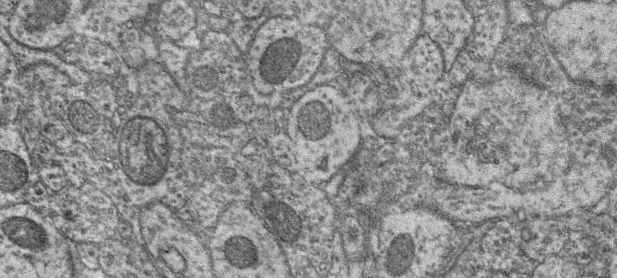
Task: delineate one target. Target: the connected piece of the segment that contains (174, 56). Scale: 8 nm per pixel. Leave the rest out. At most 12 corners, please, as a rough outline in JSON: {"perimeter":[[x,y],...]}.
{"perimeter":[[158,38],[161,63],[189,97],[187,64],[192,51]]}

